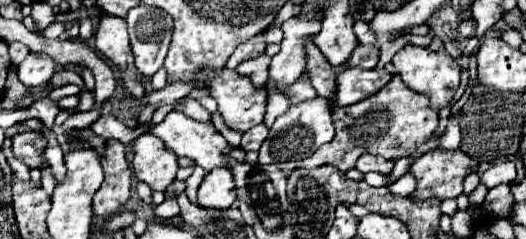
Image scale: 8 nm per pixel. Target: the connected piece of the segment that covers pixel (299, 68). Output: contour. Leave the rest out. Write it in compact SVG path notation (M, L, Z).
M290 18L282 24L284 40L282 50L272 58L268 68L268 80L274 80L276 92L286 92L304 72L304 40L312 38L320 30L320 18Z

